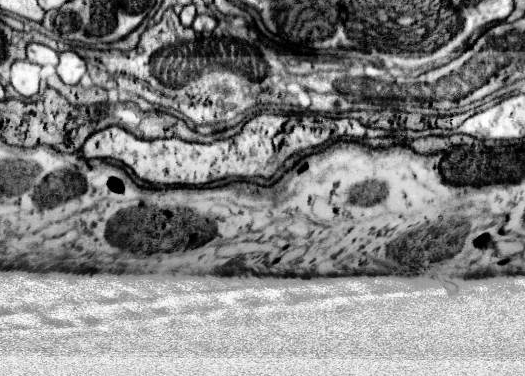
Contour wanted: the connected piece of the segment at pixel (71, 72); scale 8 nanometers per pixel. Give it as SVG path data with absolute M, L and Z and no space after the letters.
M62 52L56 72L64 84L78 84L86 74L86 62L76 52Z

